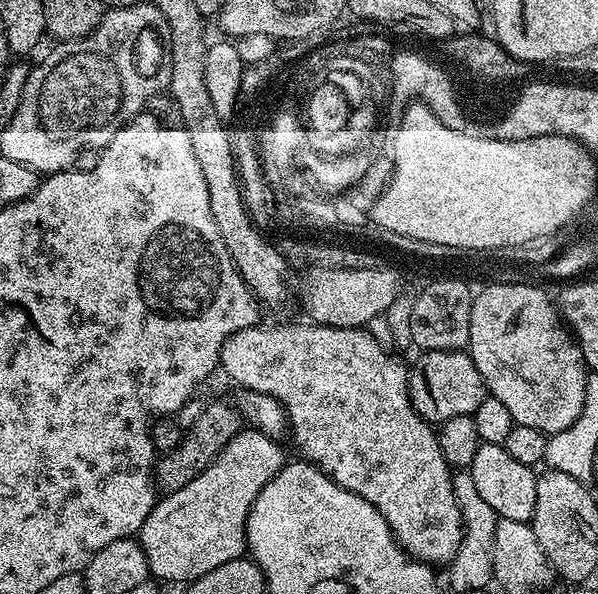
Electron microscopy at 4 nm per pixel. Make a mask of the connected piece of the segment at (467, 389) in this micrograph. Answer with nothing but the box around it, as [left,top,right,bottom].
[408,350,486,426]

